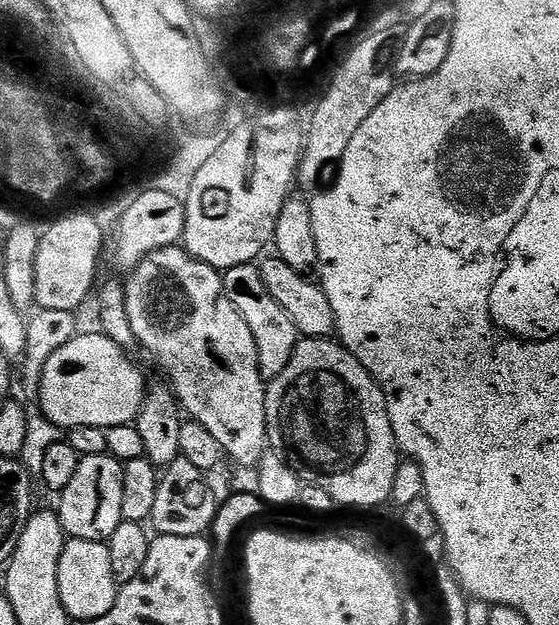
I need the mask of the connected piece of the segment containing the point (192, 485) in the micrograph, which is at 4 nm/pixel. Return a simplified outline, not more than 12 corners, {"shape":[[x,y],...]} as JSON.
{"shape":[[178,456],[161,470],[149,524],[158,535],[211,532],[220,497]]}

